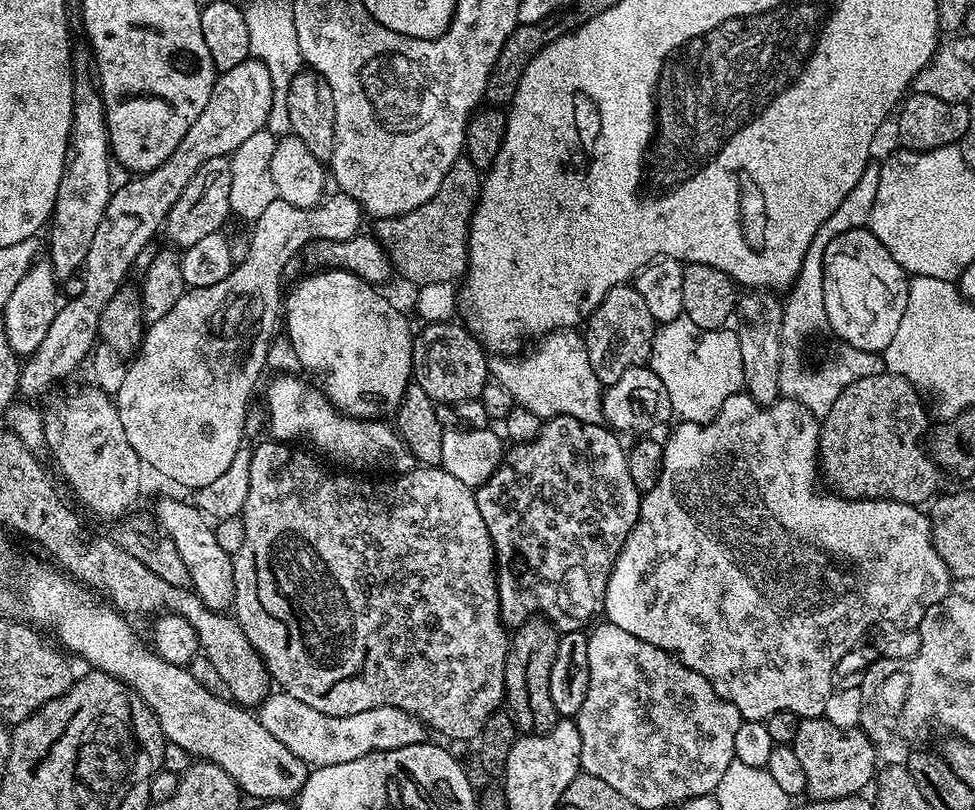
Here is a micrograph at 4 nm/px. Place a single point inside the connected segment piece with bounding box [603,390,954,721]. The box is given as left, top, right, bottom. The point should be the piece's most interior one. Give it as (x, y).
(738, 565)

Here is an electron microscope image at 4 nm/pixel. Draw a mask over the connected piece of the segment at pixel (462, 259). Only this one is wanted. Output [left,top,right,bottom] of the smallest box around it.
[374,158,481,286]

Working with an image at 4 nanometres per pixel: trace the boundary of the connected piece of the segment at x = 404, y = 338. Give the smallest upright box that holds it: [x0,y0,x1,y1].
[282,269,414,418]

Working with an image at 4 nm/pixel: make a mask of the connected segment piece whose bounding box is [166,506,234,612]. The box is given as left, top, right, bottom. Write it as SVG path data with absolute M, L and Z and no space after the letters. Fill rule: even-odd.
M188 506L185 512L180 512L173 518L172 525L166 528L166 532L171 536L182 562L186 564L191 591L196 592L200 601L213 612L231 609L234 598L232 556L222 550L222 546L218 546L215 527L195 507Z

